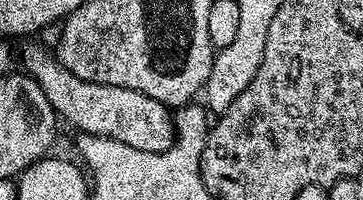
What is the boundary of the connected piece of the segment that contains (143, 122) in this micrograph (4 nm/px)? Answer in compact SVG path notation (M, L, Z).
M33 40L26 42L29 43L19 50L20 69L43 88L43 96L47 96L58 119L66 118L75 129L82 130L82 135L119 140L131 148L139 148L139 152L163 152L173 146L175 118L170 107L143 92L79 80L58 60L56 53L48 54Z

